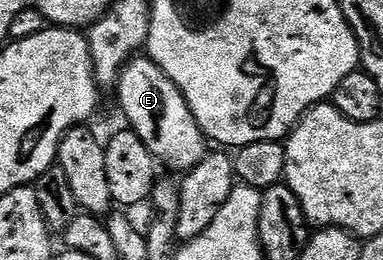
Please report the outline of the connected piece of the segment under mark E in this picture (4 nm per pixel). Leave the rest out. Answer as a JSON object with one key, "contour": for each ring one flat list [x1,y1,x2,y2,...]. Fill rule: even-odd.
{"contour":[[137,56,131,62,127,62,124,65,124,71,120,73,120,81,116,83,114,94,115,97,120,97,120,110,124,113,125,120,128,121,125,123,144,141,146,148,157,163,164,165,165,162,172,170,187,172,193,170,204,159,206,153,204,133,194,120,180,89,152,63,151,58]]}

